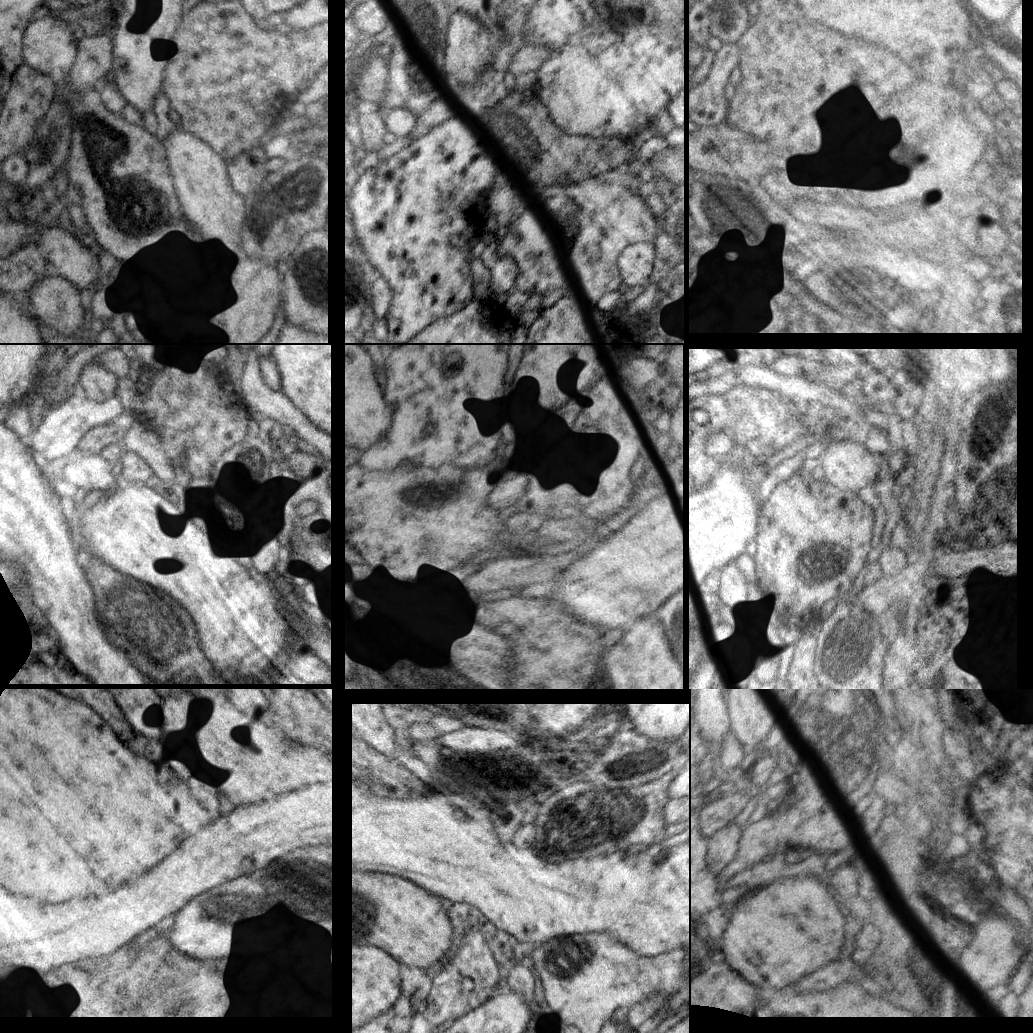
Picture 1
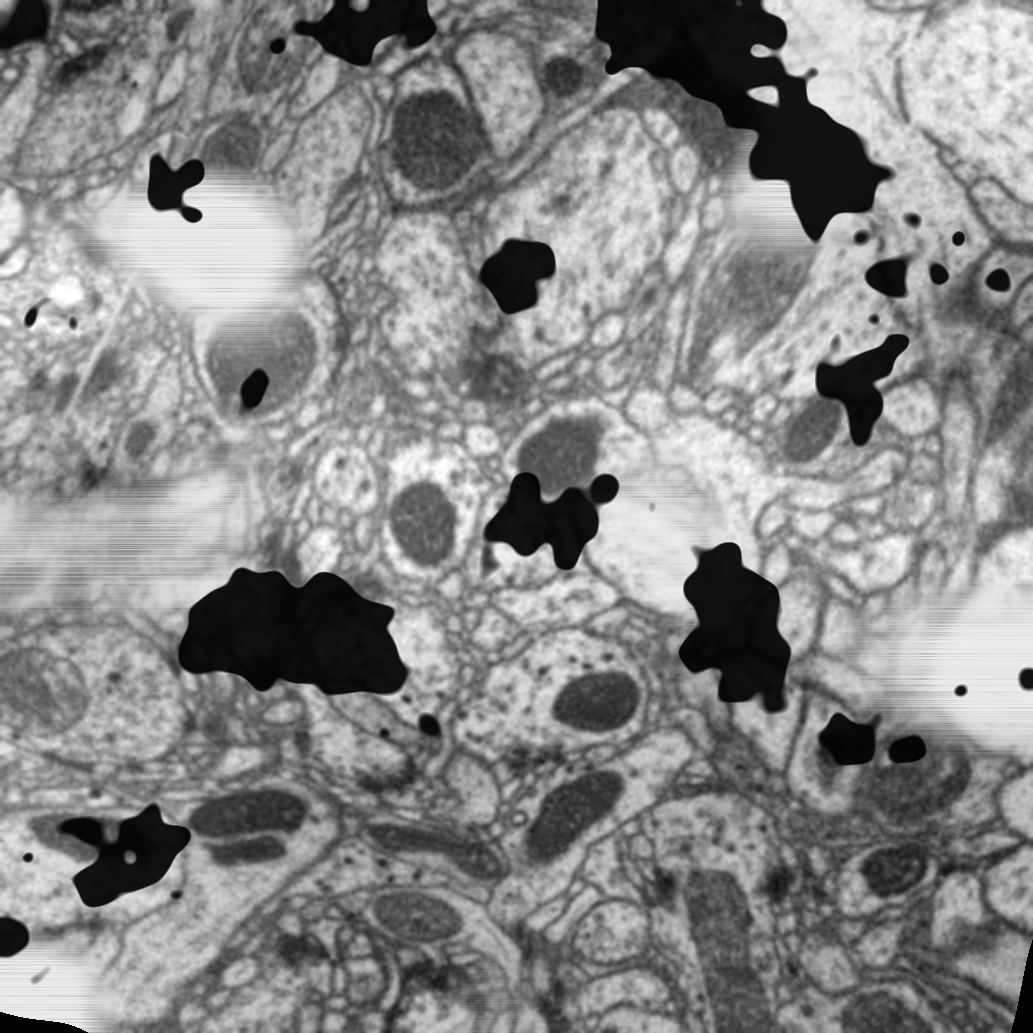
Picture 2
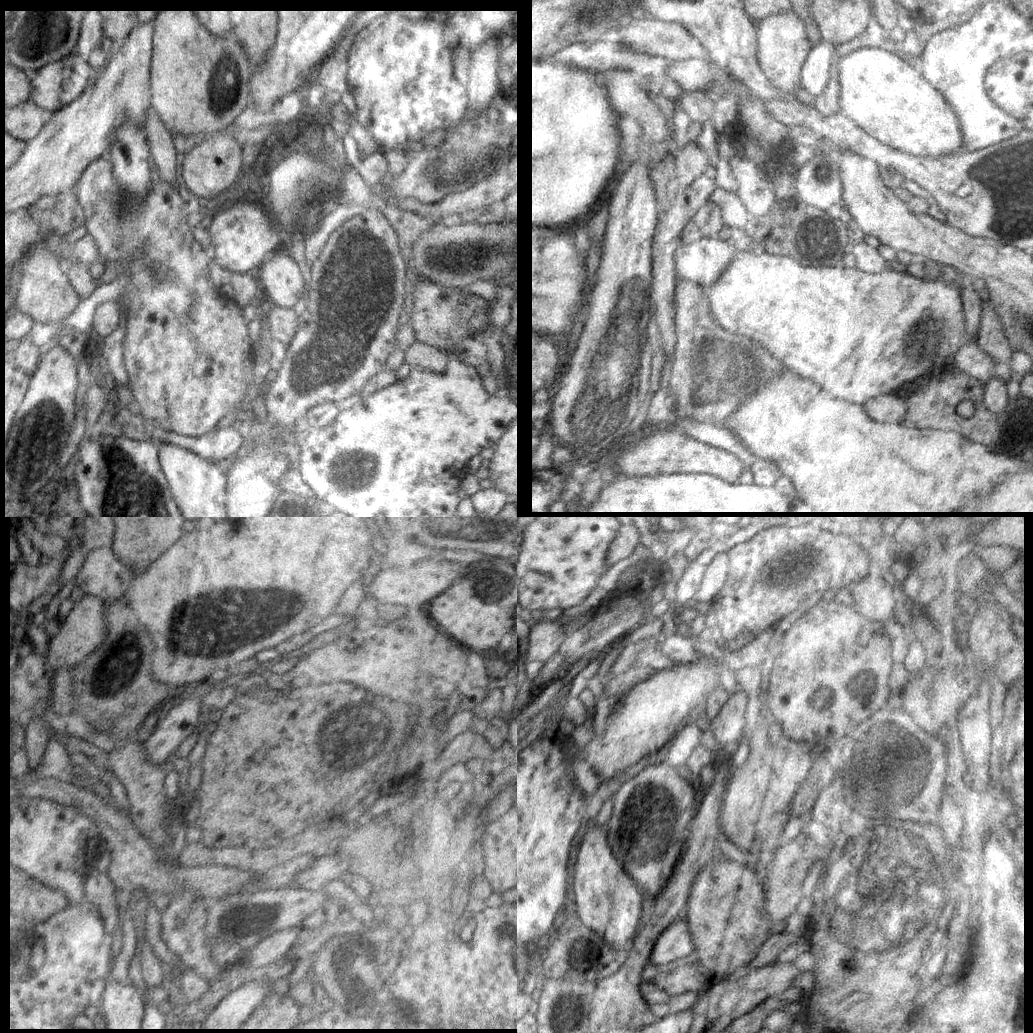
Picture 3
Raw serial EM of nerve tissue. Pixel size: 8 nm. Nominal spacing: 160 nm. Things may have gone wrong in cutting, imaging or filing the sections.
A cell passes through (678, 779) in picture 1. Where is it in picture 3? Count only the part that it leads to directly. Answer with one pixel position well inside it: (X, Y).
(675, 944)

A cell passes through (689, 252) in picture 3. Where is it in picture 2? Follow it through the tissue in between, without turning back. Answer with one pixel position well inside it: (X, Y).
(914, 405)

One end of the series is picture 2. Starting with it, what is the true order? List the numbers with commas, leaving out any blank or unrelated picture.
2, 3, 1

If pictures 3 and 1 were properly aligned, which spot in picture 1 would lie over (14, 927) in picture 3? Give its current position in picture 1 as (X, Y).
(552, 200)

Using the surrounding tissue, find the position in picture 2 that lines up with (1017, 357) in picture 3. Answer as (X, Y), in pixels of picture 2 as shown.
(693, 218)

